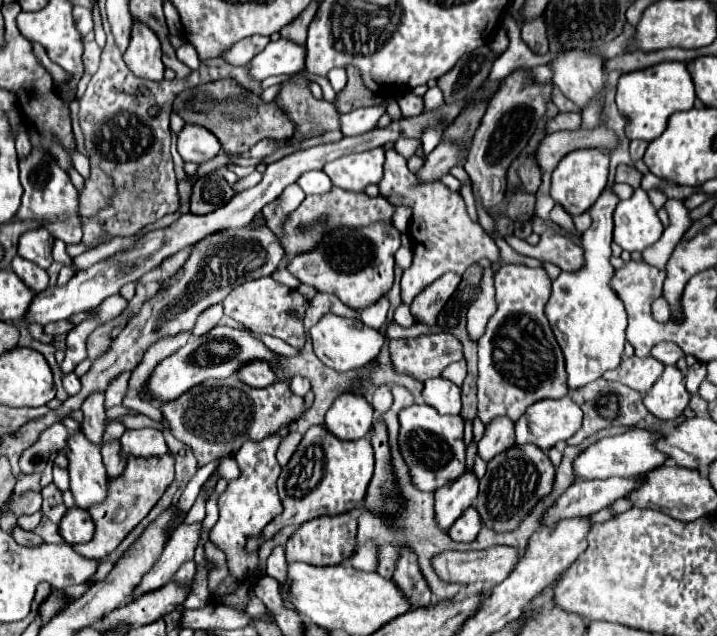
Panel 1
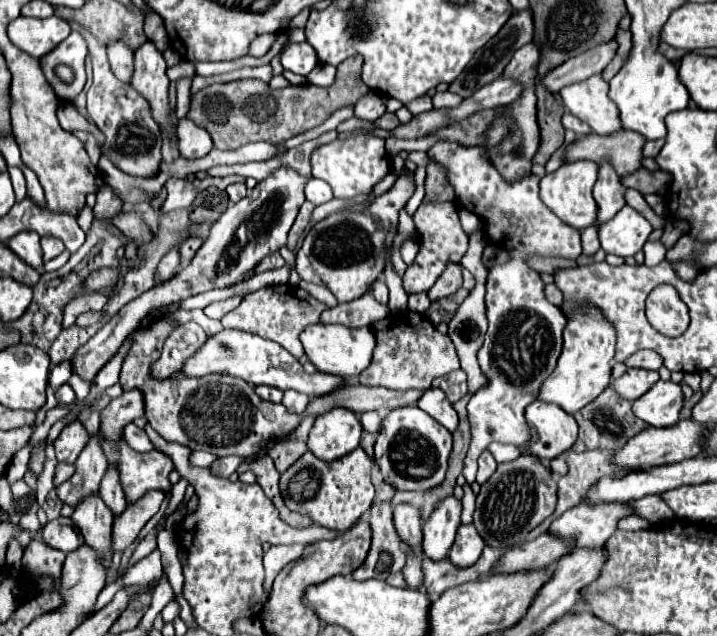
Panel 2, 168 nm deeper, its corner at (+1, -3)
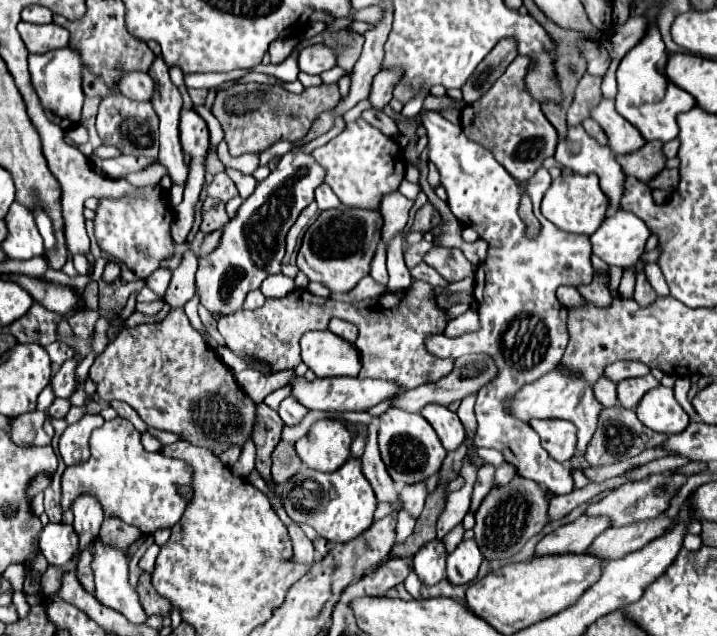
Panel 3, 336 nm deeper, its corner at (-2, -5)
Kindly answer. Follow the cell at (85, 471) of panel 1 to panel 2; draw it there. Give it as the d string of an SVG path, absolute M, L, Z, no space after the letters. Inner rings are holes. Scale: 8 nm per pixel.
M100 496L92 498L92 502L86 502L84 506L78 506L72 514L72 522L78 528L78 532L84 538L84 544L94 550L98 556L98 562L104 566L106 572L110 572L112 566L112 522L114 516L104 506Z

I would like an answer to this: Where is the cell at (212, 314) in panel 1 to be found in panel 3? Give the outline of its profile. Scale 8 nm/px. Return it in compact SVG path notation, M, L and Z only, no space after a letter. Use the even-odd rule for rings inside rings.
M251 290L251 292L247 294L247 300L243 302L243 310L255 310L255 308L259 308L263 302L265 302L263 292L261 292L261 290Z

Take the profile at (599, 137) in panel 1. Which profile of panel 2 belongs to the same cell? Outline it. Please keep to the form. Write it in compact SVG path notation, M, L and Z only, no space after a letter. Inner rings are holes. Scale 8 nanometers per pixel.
M630 130L616 132L610 136L588 134L582 140L566 146L566 158L568 162L576 162L576 160L600 162L602 158L610 158L616 172L620 176L626 176L642 168L644 144L646 138Z

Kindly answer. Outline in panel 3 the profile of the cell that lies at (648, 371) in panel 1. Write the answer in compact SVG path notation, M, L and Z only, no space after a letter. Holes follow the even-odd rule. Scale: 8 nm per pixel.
M647 374L647 376L641 376L641 378L627 378L623 382L617 384L617 394L619 394L619 402L625 406L625 408L637 408L637 404L641 402L641 398L651 390L655 388L659 382Z

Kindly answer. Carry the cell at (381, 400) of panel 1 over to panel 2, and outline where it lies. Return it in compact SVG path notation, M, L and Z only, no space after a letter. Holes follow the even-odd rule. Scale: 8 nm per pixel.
M372 412L360 414L360 424L362 424L364 432L370 432L370 434L372 432L378 432L380 422L382 422L382 416L378 416L378 414L372 414Z

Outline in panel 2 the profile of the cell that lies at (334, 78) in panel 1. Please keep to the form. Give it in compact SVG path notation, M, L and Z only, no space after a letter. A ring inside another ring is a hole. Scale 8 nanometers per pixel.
M318 64L308 76L306 80L312 82L312 84L318 84L318 86L328 86L332 84L336 78L336 68L334 66L326 66L326 64Z

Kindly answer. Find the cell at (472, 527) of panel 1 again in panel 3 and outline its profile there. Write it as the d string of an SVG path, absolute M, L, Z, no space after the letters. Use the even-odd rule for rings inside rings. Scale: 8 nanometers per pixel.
M475 538L463 540L447 558L447 578L453 584L467 584L477 576L477 570L483 562L483 554Z

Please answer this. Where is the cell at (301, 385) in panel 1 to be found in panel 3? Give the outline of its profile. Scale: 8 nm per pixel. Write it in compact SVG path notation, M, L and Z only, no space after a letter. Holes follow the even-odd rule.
M287 396L283 402L281 402L281 408L277 410L279 416L283 418L283 422L287 426L295 426L303 420L303 416L307 414L307 408L303 408L303 404L299 404L293 396Z

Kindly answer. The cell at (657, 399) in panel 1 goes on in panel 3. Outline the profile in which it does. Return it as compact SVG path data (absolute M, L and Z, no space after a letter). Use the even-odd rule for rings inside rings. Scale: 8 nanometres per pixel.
M661 384L643 396L635 412L647 428L661 434L679 434L689 424L689 416L675 400L673 388Z

